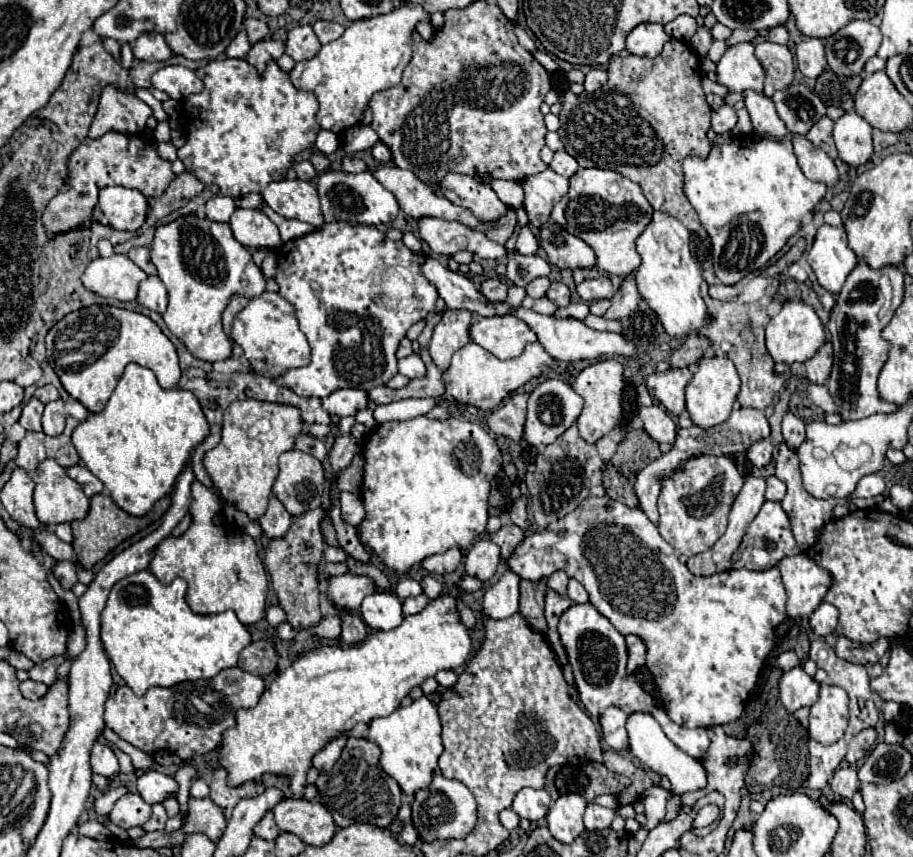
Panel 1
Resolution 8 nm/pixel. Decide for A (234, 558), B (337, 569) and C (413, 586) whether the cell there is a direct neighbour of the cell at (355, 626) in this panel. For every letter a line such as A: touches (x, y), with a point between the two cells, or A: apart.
A: apart
B: apart
C: apart

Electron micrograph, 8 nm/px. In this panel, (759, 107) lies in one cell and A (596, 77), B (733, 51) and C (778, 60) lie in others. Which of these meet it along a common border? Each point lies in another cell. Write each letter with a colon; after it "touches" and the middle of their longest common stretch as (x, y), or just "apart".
A: apart
B: touches (752, 89)
C: touches (765, 95)

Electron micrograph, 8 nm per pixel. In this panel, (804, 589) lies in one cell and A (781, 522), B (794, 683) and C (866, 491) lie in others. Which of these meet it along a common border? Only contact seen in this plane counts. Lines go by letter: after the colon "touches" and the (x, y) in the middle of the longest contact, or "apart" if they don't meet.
A: touches (788, 556)
B: apart
C: apart

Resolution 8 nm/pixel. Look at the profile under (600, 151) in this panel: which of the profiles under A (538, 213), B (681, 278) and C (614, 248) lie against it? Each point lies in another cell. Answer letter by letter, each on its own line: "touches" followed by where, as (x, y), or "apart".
A: apart
B: touches (676, 217)
C: touches (627, 178)

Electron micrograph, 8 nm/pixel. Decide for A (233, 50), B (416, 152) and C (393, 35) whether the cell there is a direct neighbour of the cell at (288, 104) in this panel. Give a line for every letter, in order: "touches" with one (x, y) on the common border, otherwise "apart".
A: touches (235, 58)
B: apart
C: touches (312, 93)

